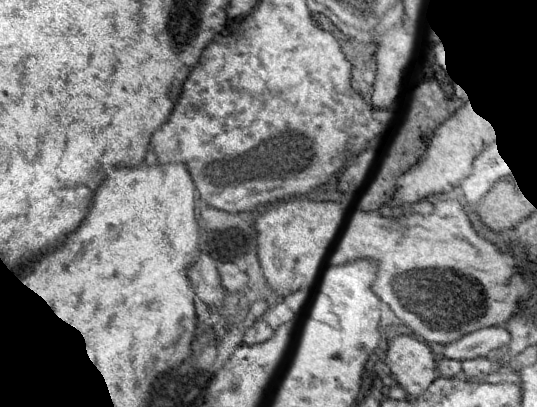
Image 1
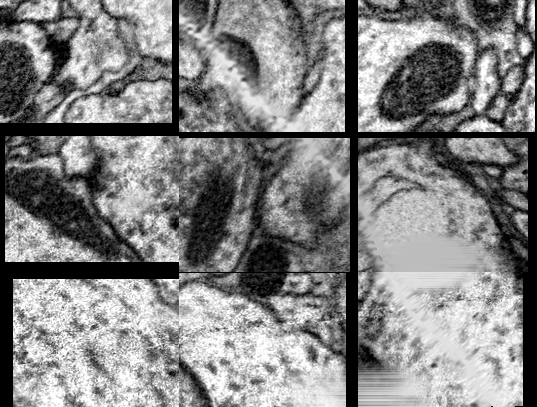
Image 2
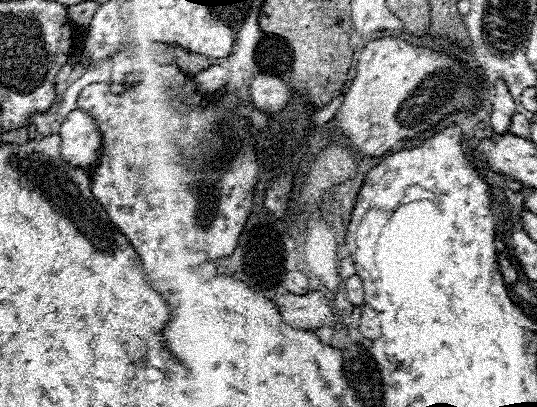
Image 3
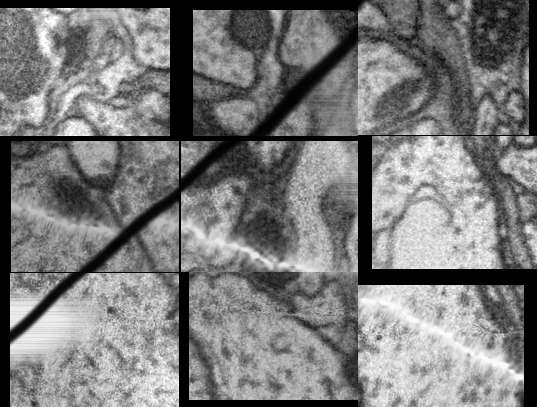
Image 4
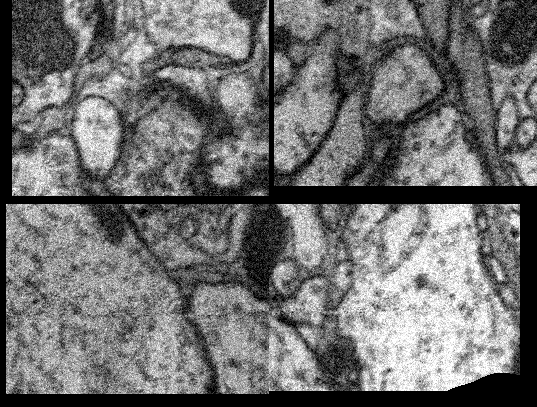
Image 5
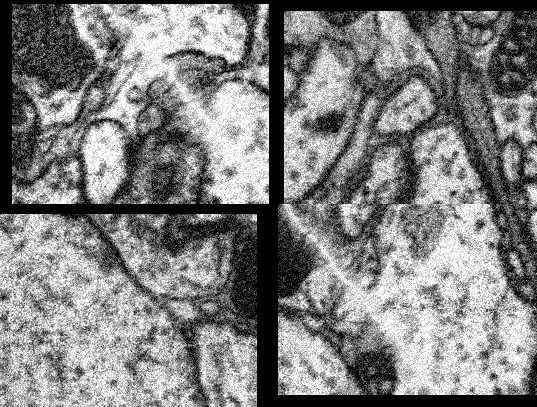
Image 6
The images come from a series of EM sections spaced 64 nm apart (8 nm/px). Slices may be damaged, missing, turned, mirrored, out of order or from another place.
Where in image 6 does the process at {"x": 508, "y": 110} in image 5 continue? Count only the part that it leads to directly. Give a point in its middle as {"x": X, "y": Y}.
{"x": 511, "y": 153}

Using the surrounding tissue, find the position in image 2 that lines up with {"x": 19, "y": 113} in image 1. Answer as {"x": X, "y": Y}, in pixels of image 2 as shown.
{"x": 87, "y": 398}

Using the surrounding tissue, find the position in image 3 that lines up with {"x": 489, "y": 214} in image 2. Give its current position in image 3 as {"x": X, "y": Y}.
{"x": 490, "y": 235}

